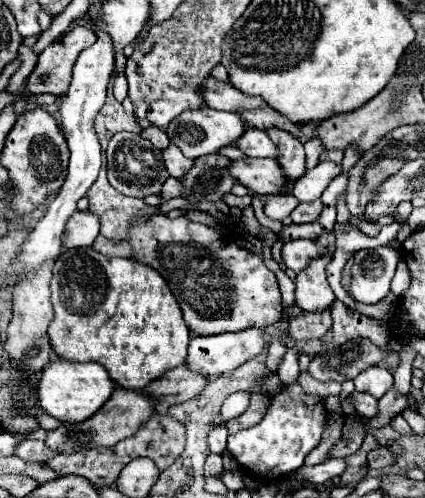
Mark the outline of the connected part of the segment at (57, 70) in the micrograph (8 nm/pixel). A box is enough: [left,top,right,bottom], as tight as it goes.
[26,21,96,97]

